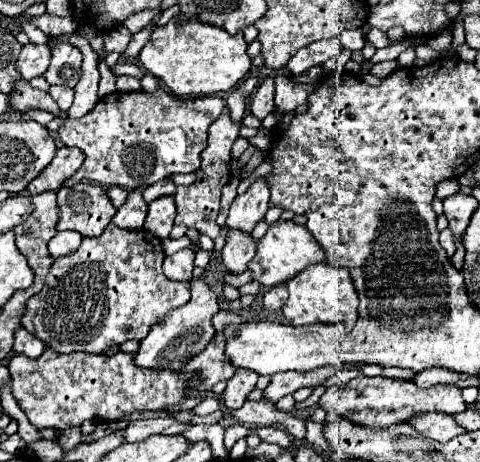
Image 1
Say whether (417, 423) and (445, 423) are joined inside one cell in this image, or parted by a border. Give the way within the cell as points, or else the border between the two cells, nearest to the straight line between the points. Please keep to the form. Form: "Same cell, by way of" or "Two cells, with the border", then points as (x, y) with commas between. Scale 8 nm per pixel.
Same cell, by way of (431, 419)

